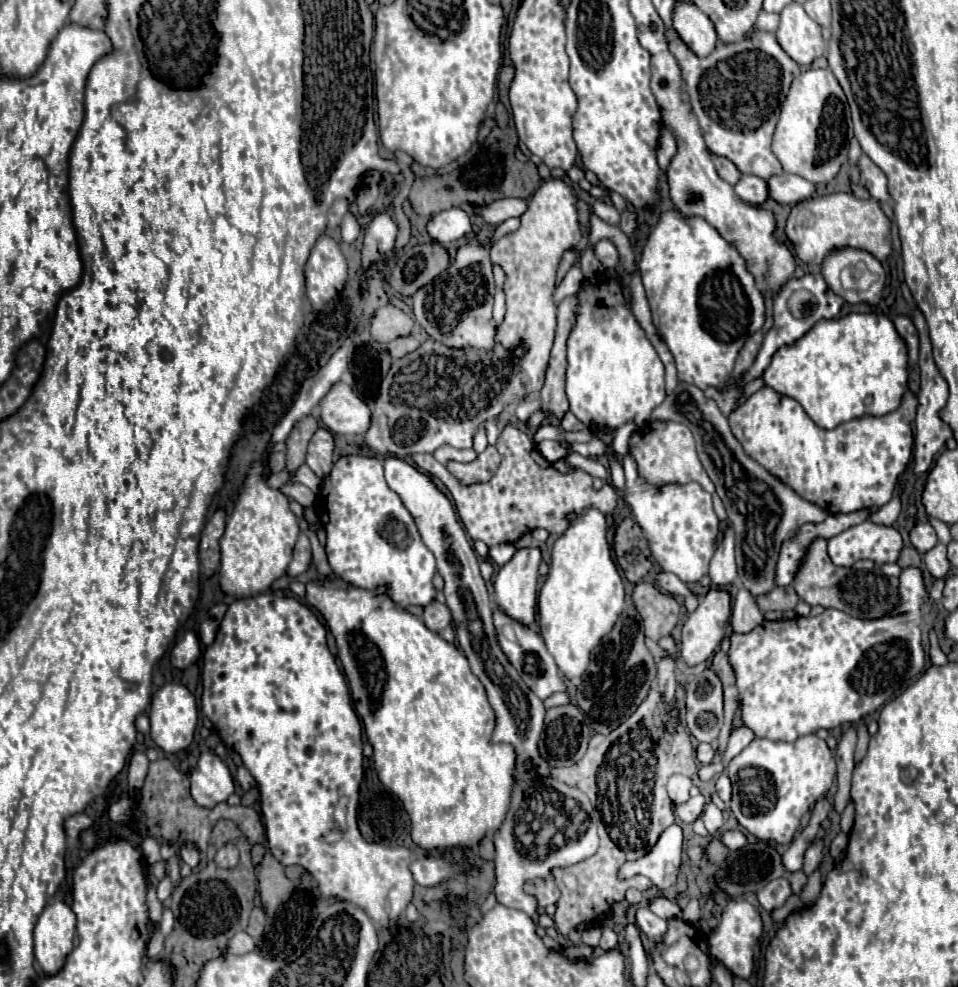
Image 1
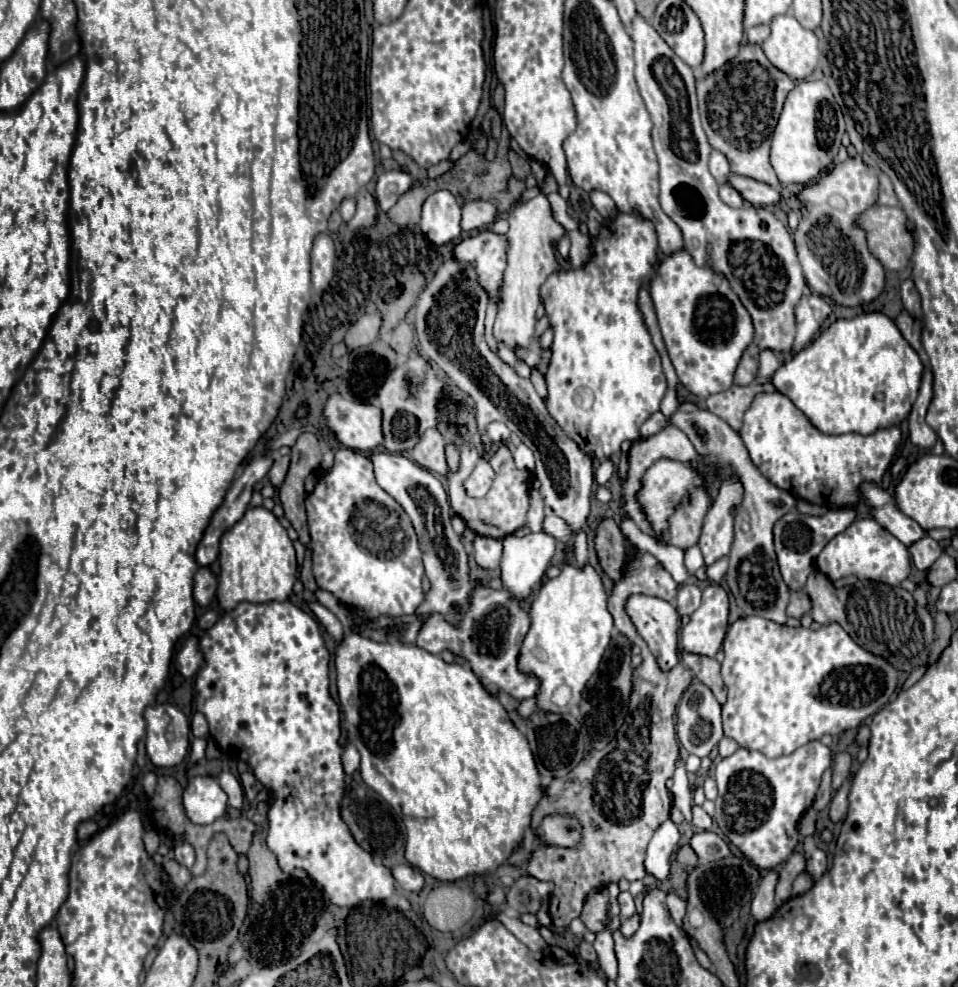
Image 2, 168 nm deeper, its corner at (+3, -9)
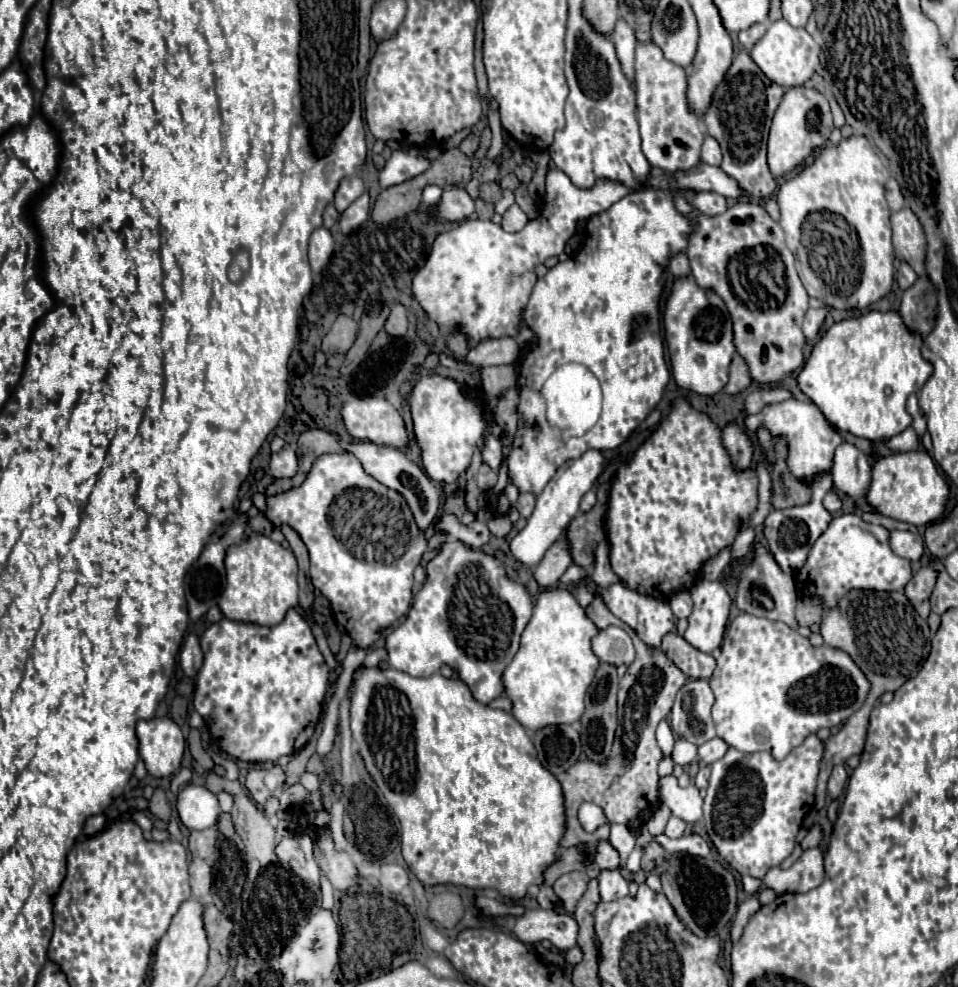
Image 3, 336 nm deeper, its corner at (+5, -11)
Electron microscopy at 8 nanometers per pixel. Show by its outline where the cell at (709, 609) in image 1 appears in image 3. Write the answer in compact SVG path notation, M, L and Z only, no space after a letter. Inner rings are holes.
M699 581L691 587L693 613L689 615L689 627L685 639L703 653L711 653L723 641L723 633L729 619L731 597L719 581Z

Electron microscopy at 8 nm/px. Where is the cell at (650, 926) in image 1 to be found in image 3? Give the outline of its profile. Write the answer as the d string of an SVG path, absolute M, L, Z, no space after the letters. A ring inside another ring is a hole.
M601 869L599 873L599 895L601 895L601 901L617 901L625 895L629 895L629 889L627 889L627 881L625 877L613 869Z

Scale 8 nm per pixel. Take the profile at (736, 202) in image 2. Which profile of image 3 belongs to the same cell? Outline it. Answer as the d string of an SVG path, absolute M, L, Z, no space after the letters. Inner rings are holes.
M691 189L633 191L625 195L623 199L619 199L617 203L613 203L607 211L593 215L587 221L589 241L583 245L583 249L575 257L567 261L559 261L555 267L549 269L545 277L541 277L535 283L529 303L523 313L523 321L537 337L537 351L529 351L529 355L521 355L517 361L519 425L517 425L515 439L511 443L511 451L503 459L509 469L509 481L519 489L519 493L539 495L543 487L549 483L549 479L555 475L555 469L559 469L559 465L563 465L569 459L579 459L589 449L599 449L599 451L617 449L661 401L663 389L671 375L669 375L665 353L663 353L659 301L661 301L661 293L667 281L667 265L669 265L671 253L677 255L679 251L685 251L687 235L691 233L691 219L687 219L675 209L675 203L673 203L675 195L683 195L683 199L691 199L691 205L697 211L703 211L703 215L719 215L727 209L725 197L713 191L691 191ZM569 361L591 367L595 377L601 381L603 415L599 423L591 431L587 431L587 435L561 441L559 437L553 437L553 429L545 421L545 403L541 397L541 387L559 365L569 363Z

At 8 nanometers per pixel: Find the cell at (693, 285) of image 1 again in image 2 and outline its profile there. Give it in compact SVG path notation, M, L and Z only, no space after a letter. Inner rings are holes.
M681 249L677 253L665 255L663 261L655 267L649 279L649 295L655 307L655 315L659 321L659 329L669 353L669 359L677 371L677 377L685 389L689 389L697 397L709 397L713 393L727 391L733 385L733 373L743 351L753 341L753 319L741 299L733 289L729 289L729 281L725 275L717 273L713 267L703 265L697 267L691 253Z

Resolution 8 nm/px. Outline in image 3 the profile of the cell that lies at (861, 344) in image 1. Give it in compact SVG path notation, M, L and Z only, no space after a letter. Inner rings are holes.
M869 311L857 319L843 319L835 323L823 339L813 347L809 361L799 373L799 389L821 409L825 419L841 431L849 431L857 437L877 441L889 439L911 425L911 415L905 411L907 397L921 391L929 379L931 365L921 357L921 335L907 331L897 311Z

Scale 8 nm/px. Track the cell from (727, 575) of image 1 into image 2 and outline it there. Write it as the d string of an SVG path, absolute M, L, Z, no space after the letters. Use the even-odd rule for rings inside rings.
M727 479L721 483L719 495L713 507L705 515L705 523L699 537L699 547L705 557L705 565L729 555L733 543L733 509L741 501L741 483Z

